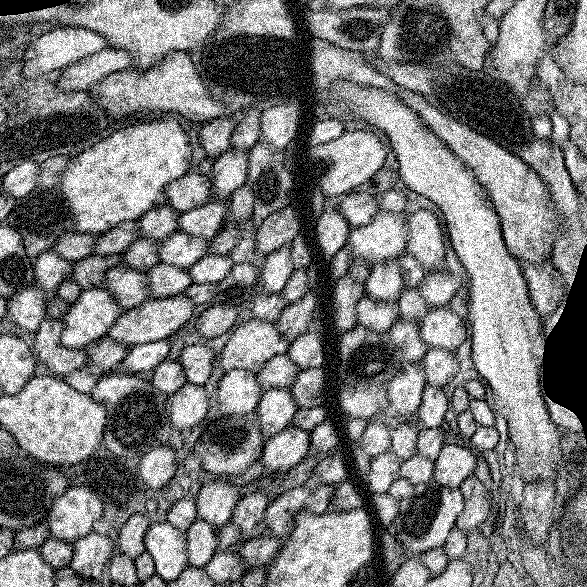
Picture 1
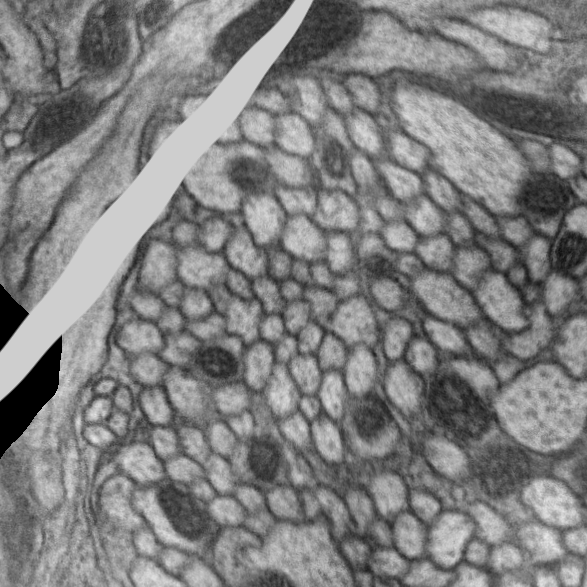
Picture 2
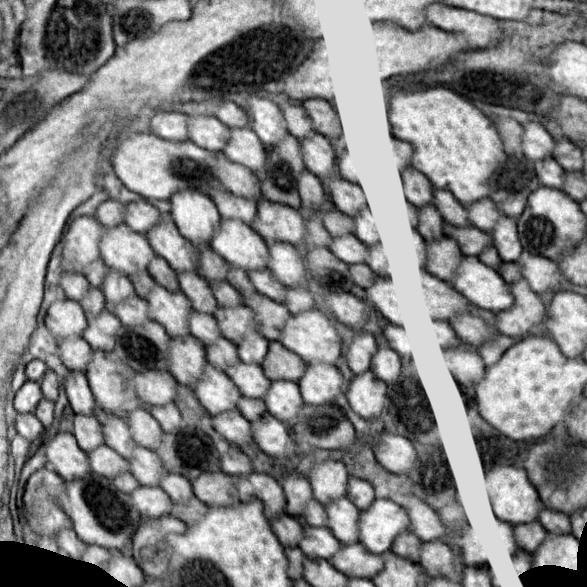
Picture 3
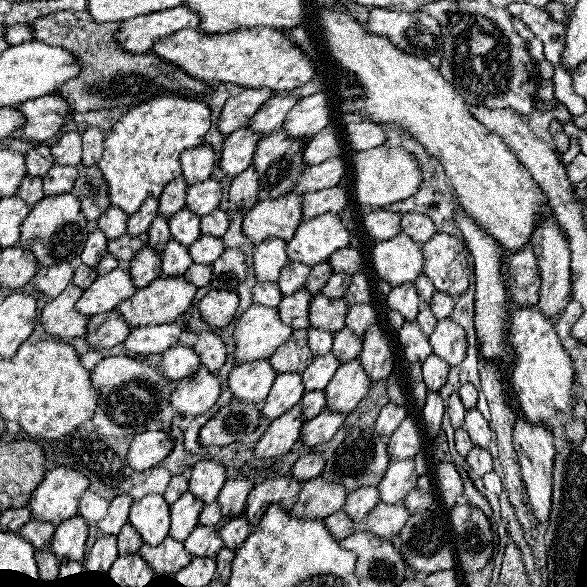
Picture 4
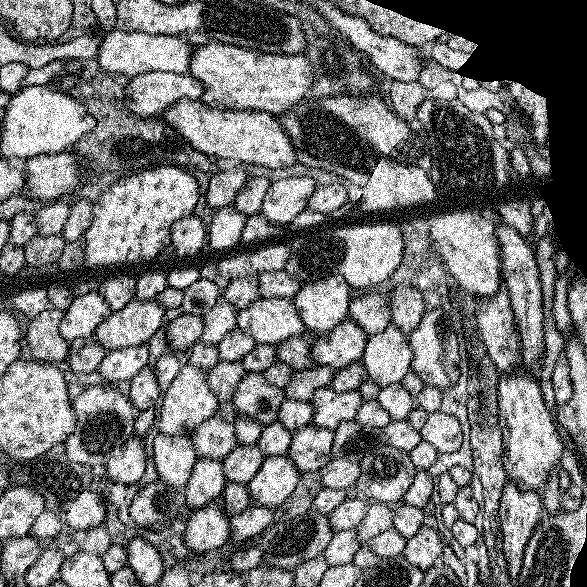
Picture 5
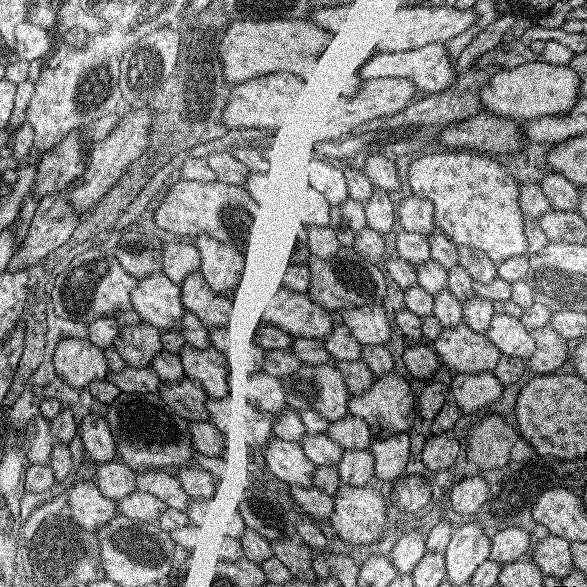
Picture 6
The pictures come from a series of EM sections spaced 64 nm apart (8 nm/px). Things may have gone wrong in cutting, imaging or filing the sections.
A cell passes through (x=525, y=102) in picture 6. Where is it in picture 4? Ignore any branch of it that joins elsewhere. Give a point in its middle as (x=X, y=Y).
(x=32, y=69)

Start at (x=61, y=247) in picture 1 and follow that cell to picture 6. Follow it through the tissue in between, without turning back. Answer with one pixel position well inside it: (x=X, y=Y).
(x=514, y=271)

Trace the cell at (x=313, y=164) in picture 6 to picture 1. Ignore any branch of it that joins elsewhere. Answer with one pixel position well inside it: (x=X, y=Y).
(x=279, y=124)

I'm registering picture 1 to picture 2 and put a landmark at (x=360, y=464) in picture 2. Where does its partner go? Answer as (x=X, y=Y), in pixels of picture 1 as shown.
(x=241, y=477)

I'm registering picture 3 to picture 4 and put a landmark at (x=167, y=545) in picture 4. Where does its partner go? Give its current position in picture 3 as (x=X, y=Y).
(x=363, y=551)

